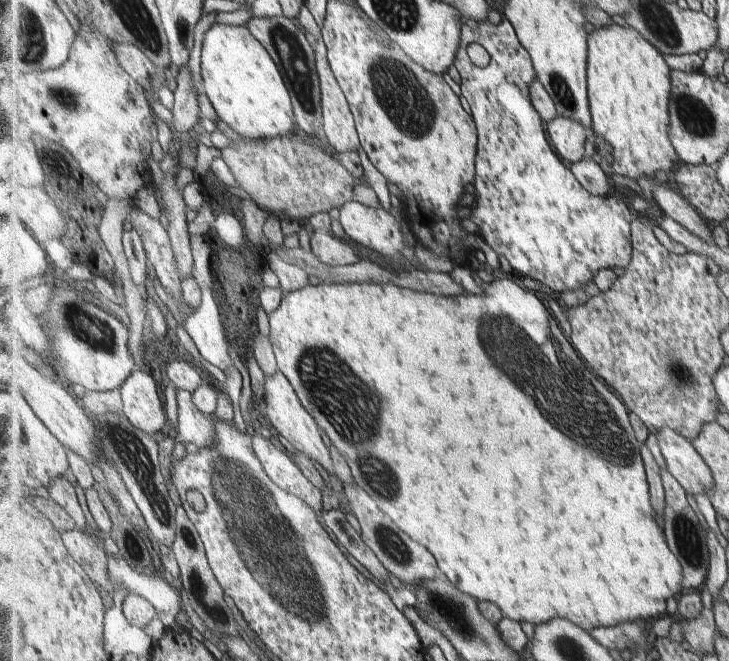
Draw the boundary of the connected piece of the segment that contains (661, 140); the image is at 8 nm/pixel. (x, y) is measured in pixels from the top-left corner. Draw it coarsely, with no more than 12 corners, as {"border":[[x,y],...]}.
{"border":[[631,25],[589,33],[609,175],[675,172],[672,70]]}

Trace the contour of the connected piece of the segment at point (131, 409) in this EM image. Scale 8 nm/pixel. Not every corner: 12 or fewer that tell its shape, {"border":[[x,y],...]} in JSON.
{"border":[[136,370],[121,386],[123,414],[161,438],[168,427],[159,381]]}

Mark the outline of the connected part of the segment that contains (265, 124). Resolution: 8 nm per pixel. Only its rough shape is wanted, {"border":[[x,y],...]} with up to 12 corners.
{"border":[[217,22],[201,76],[243,138],[298,128],[291,92],[247,25]]}

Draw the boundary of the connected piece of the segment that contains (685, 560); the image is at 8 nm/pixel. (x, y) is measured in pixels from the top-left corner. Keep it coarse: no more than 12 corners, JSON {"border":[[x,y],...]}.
{"border":[[661,469],[665,535],[683,588],[709,576],[708,528],[683,485]]}

